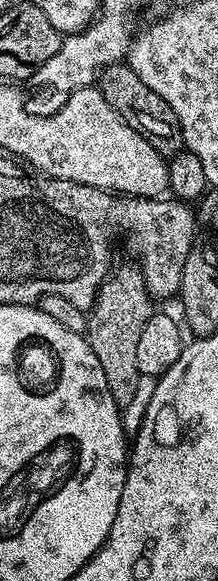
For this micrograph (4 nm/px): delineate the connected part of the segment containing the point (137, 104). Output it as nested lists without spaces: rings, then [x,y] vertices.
[[[126,62],[110,66],[104,71],[100,75],[98,87],[112,109],[134,130],[138,130],[138,134],[144,136],[146,142],[150,142],[150,146],[154,146],[161,156],[171,158],[184,148],[184,135],[174,110],[170,110],[166,101],[158,98],[158,94],[154,94],[154,90],[150,90],[150,86],[146,86],[146,82],[142,82],[142,78],[138,78],[138,74],[134,74]]]

